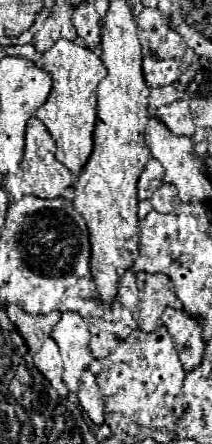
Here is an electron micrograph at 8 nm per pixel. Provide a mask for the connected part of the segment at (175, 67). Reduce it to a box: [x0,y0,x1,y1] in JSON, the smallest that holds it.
[141,55,181,89]

